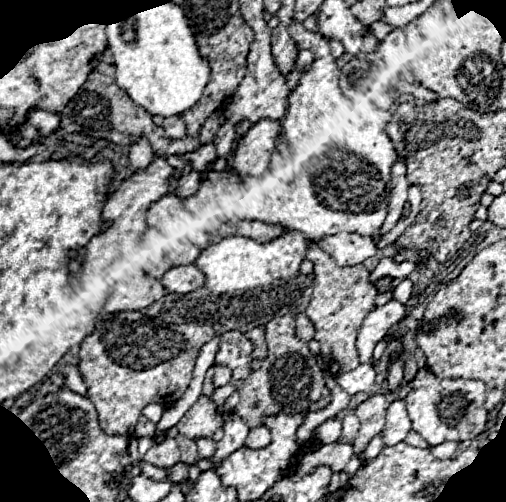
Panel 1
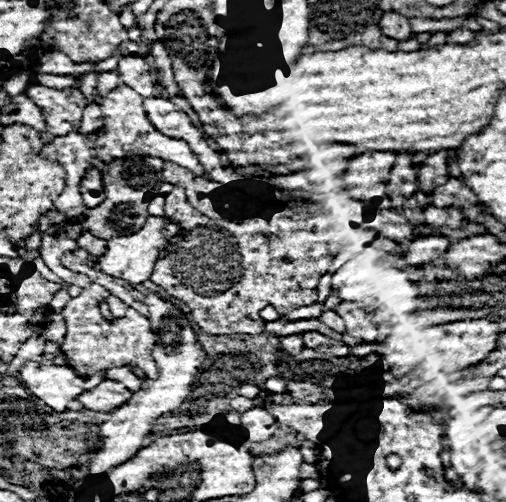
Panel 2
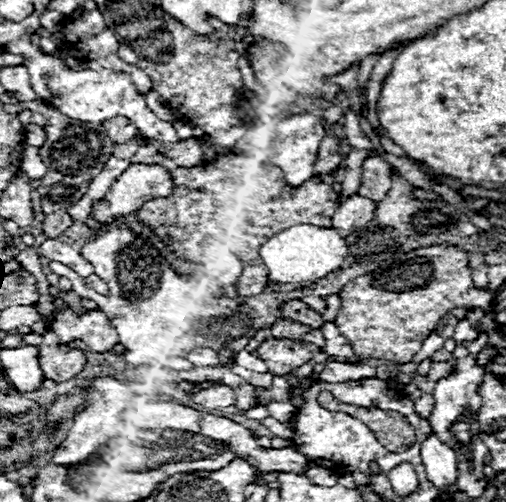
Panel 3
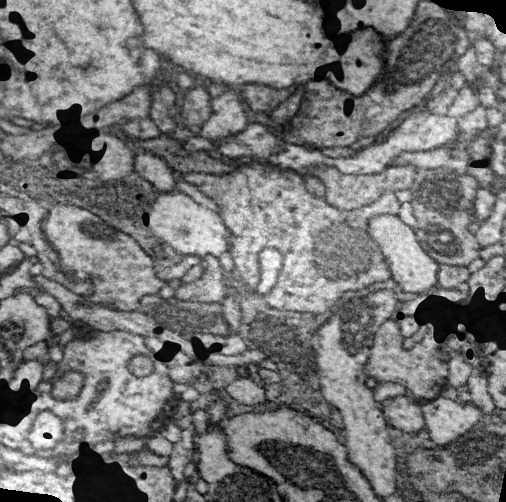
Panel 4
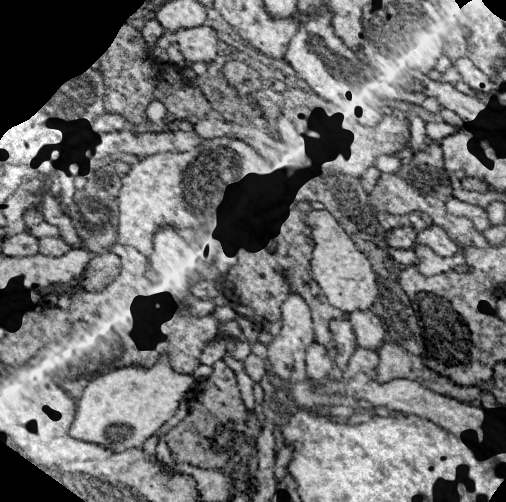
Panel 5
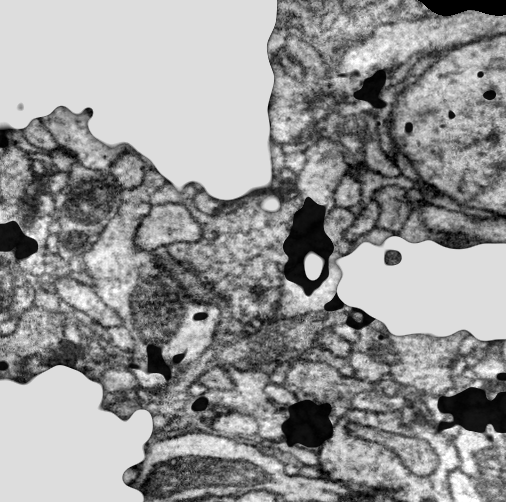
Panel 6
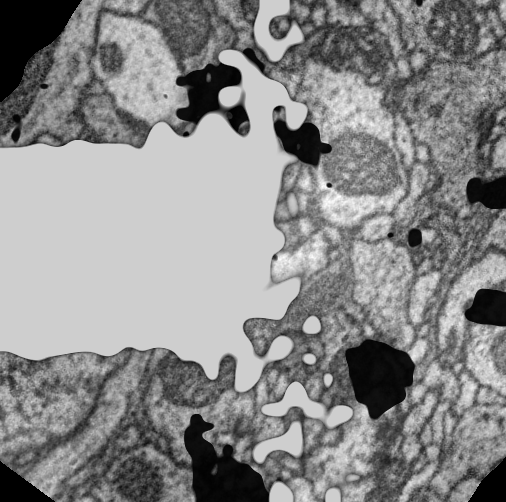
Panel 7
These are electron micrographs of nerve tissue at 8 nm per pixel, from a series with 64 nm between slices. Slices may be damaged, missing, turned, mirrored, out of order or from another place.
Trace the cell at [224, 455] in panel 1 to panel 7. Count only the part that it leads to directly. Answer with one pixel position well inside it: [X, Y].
[313, 426]

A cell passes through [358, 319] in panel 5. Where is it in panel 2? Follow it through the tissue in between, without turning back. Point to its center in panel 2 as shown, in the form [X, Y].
[427, 249]

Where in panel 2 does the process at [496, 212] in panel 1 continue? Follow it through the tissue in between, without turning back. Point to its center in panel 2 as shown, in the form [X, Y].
[108, 395]

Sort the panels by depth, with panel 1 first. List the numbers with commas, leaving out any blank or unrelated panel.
1, 7, 5, 6, 3, 4, 2

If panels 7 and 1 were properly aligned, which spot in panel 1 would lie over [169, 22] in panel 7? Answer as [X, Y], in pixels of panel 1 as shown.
[190, 7]

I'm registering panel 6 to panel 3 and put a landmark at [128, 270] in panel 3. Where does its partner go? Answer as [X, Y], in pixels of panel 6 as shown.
[145, 316]

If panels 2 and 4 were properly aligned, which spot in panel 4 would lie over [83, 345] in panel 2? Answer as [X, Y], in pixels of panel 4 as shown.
[433, 370]

